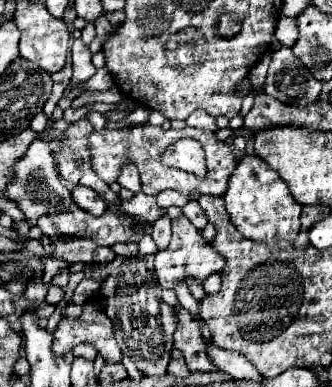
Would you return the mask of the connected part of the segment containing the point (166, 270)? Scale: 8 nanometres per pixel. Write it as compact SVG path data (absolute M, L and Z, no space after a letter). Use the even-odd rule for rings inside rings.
M182 215L178 220L172 221L172 237L170 246L166 250L158 250L154 254L154 272L158 282L162 284L162 288L172 288L178 280L186 280L186 276L194 276L200 282L212 274L212 272L220 272L224 268L224 258L218 256L218 252L214 252L208 242L204 242L204 238L200 236L200 232L196 234L196 228L188 219Z

